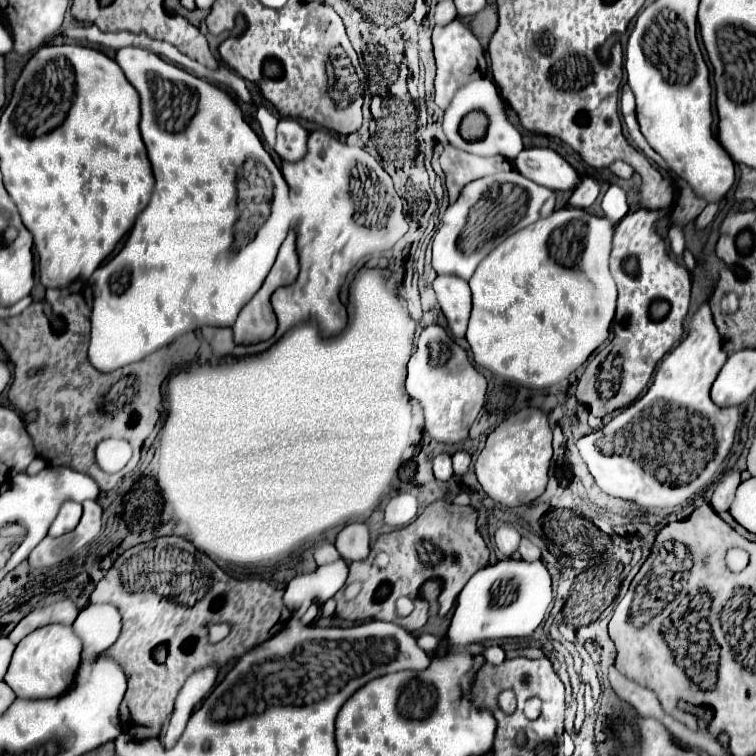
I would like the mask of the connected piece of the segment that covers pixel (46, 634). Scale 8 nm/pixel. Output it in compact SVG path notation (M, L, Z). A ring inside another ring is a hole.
M51 623L47 627L39 627L19 641L5 675L5 683L15 691L17 697L23 699L59 697L71 687L79 667L79 657L81 639L73 633L71 625Z

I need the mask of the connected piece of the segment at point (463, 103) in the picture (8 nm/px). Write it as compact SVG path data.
M483 77L461 87L461 91L455 93L449 107L445 109L445 115L461 115L461 119L469 111L485 111L489 115L493 107L501 107L499 91L491 79Z

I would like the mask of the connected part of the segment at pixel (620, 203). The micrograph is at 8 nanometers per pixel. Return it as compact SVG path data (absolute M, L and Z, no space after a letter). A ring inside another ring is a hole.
M611 185L603 197L603 203L601 203L603 211L605 211L605 217L611 219L611 221L621 221L627 211L629 211L629 205L627 205L627 193L625 189L621 189L619 185Z

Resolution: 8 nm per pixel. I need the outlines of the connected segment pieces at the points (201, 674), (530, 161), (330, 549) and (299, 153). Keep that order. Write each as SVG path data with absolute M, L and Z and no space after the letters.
M209 665L205 669L195 671L187 679L187 683L181 689L181 693L177 695L175 711L173 711L171 723L167 727L167 733L163 737L165 749L171 749L177 743L177 739L181 737L181 733L183 733L183 729L187 725L187 719L193 713L193 709L197 707L197 703L211 693L211 689L213 689L213 685L217 681L217 673L219 673L219 667L217 665Z
M523 149L515 159L515 167L527 179L553 191L573 191L581 183L577 169L553 149Z
M323 543L323 545L315 547L315 551L313 551L313 557L315 557L315 563L317 563L317 565L333 563L335 559L339 559L339 555L337 555L337 549L335 549L335 545L331 545L331 543Z
M281 119L277 125L275 151L283 161L295 163L305 157L307 131L295 119Z

